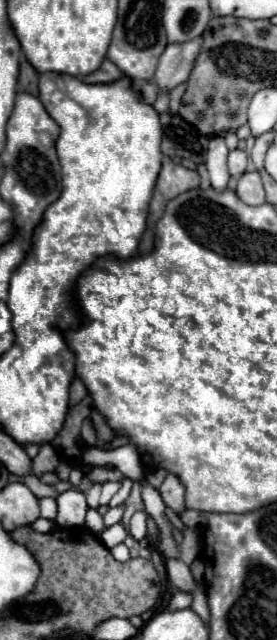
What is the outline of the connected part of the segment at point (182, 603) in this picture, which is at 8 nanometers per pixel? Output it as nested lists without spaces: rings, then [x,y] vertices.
[[[174,589],[172,591],[172,599],[170,599],[170,605],[168,605],[168,609],[186,609],[186,607],[190,607],[192,605],[192,595],[190,593],[182,593],[182,591],[178,591],[178,589]]]

